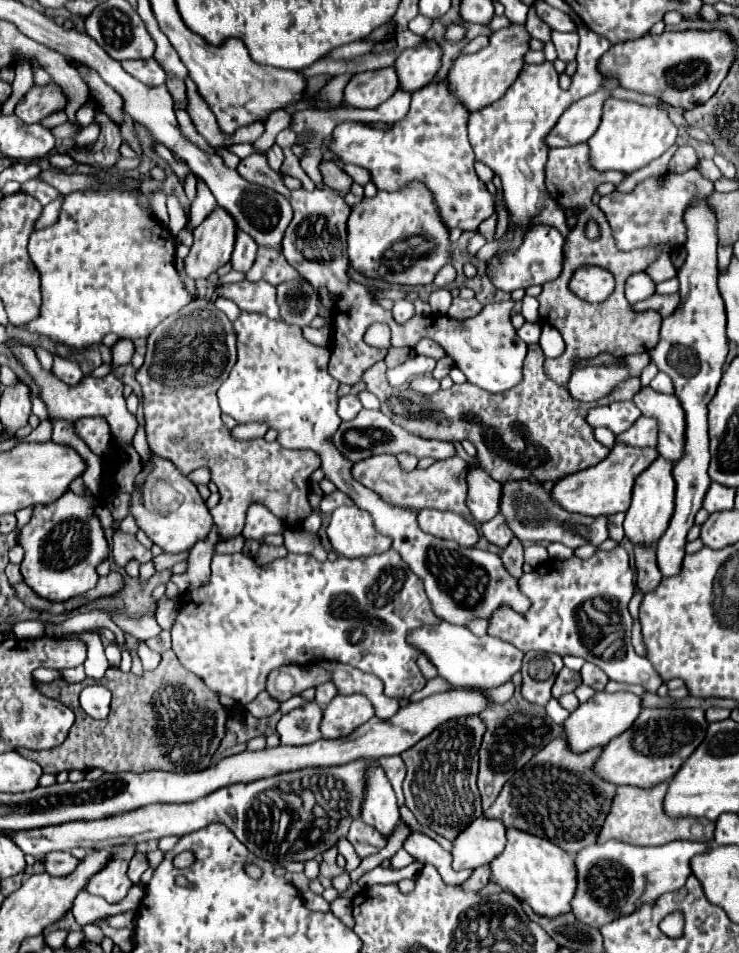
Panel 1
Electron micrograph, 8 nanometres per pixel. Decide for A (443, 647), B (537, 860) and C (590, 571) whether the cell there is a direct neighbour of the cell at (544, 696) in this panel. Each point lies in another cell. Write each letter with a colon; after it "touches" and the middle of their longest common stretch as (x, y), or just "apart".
A: touches (521, 661)
B: apart
C: touches (544, 651)

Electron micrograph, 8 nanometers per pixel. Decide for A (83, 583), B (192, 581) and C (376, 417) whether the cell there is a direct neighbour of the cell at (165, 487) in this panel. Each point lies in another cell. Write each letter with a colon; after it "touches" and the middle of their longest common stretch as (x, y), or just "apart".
A: apart
B: touches (203, 539)
C: apart

